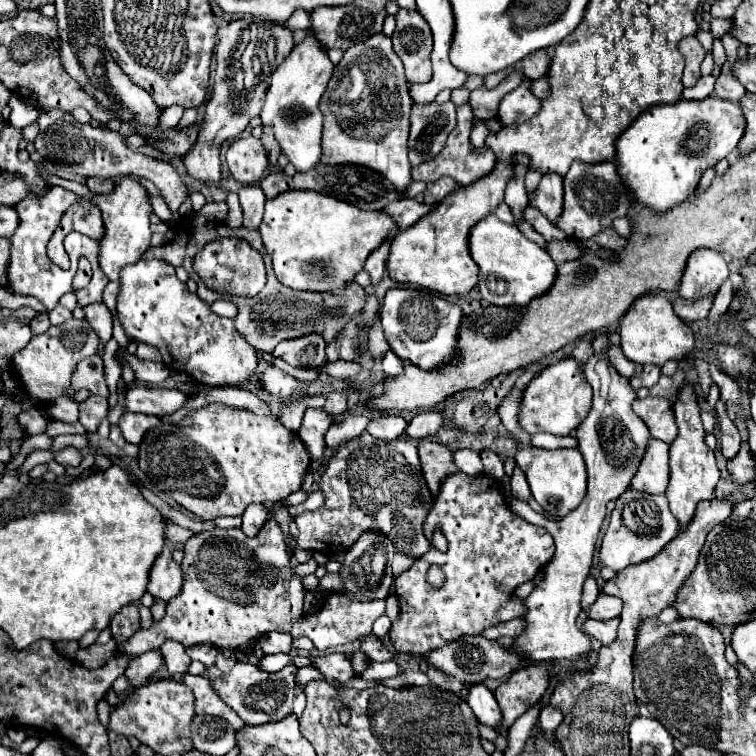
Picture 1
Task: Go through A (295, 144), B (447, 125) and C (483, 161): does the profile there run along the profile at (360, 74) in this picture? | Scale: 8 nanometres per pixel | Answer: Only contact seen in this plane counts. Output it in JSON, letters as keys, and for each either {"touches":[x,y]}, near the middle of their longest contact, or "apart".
{"A":{"touches":[322,114]},"B":{"touches":[408,136]},"C":{"touches":[411,173]}}

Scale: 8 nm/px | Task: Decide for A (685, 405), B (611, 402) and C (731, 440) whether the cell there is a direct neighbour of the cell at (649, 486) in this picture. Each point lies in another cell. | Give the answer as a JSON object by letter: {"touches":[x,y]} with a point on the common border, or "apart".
{"A":{"touches":[669,468]},"B":{"touches":[640,463]},"C":"apart"}

